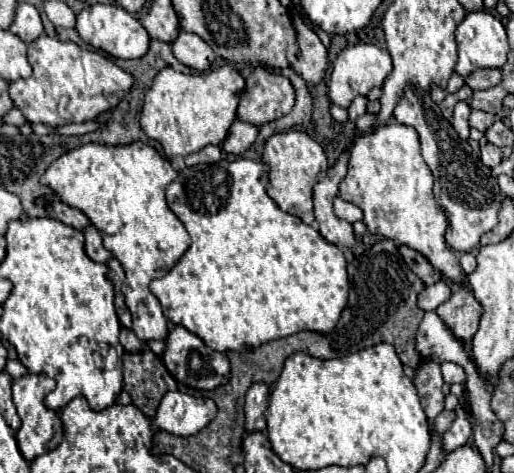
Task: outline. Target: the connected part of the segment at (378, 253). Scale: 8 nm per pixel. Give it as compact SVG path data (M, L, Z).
M391 240L377 242L371 250L357 258L357 264L349 266L349 302L331 334L319 334L303 330L285 338L293 352L307 352L315 358L337 358L351 352L359 352L379 342L395 346L401 362L417 370L423 364L421 354L415 350L415 330L423 320L423 310L417 306L417 296L425 284L403 264L397 246Z

